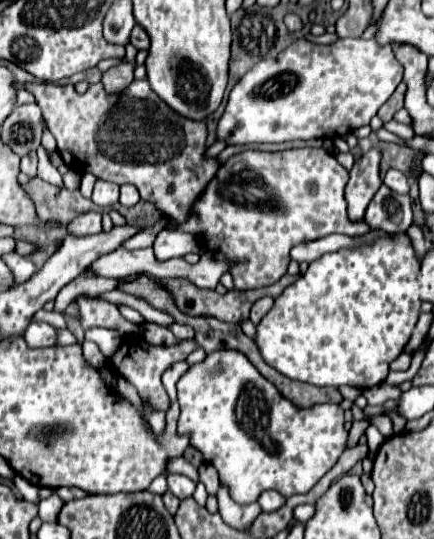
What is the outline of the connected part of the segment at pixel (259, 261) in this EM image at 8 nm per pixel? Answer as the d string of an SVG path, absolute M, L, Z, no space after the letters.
M301 147L301 149L285 149L285 151L275 151L275 153L271 153L271 151L257 151L257 149L247 149L247 151L243 151L243 153L237 153L237 155L233 155L219 171L217 171L217 175L207 183L207 187L205 187L205 191L193 201L193 205L191 205L191 209L189 209L189 215L187 215L187 221L183 221L183 223L179 223L179 221L175 221L173 217L167 217L167 215L163 215L165 219L167 219L167 227L173 227L173 229L177 229L177 231L185 231L185 233L193 233L193 235L197 235L197 237L201 237L201 239L205 239L205 245L207 245L207 249L209 251L217 251L217 253L223 253L225 257L227 257L227 261L231 263L231 269L229 269L229 273L231 273L231 277L233 277L233 283L235 283L235 287L239 289L239 291L249 291L249 289L259 289L259 287L267 287L267 285L273 285L273 283L277 283L285 273L287 273L287 265L289 265L289 251L297 245L297 243L303 243L303 241L313 241L313 239L321 239L321 237L325 237L325 235L329 235L329 233L345 233L345 235L363 235L363 233L367 233L369 231L369 225L365 225L365 221L361 221L361 223L351 223L351 221L347 221L347 205L345 205L345 199L343 199L343 189L345 189L345 185L347 185L347 179L349 179L349 171L327 151L327 149L315 149L315 147Z

